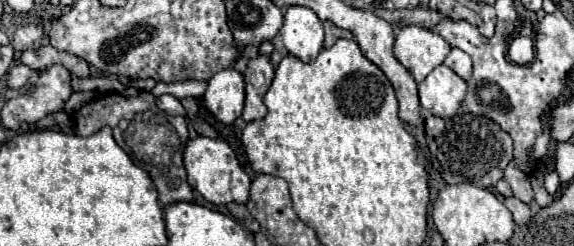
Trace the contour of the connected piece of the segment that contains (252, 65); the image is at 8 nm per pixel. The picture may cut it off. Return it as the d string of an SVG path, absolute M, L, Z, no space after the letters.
M257 56L249 60L247 70L243 74L245 76L245 108L243 108L245 122L261 120L267 114L263 96L273 82L273 74L275 74L275 68L269 56Z

